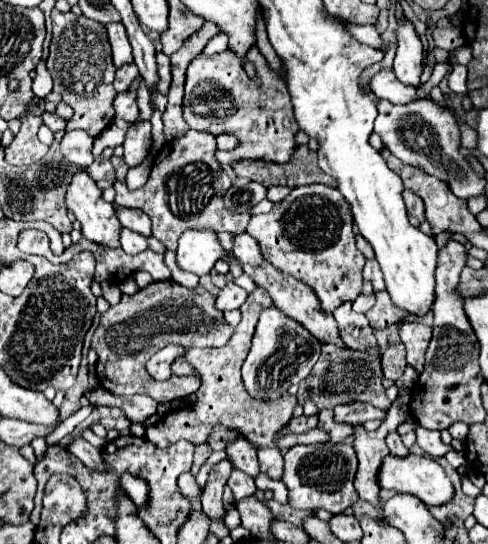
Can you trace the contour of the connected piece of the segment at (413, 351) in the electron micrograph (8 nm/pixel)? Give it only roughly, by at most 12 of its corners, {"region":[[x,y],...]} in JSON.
{"region":[[402,323],[400,337],[406,361],[416,373],[424,369],[424,353],[432,327]]}

